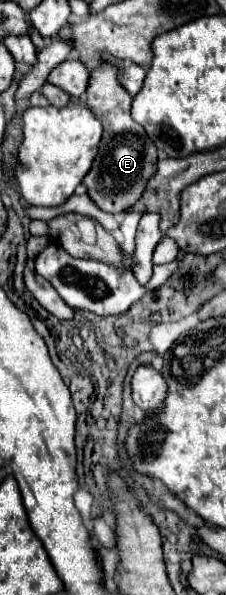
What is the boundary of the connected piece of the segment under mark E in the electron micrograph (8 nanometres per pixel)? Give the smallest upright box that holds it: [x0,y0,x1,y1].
[83,63,157,213]

